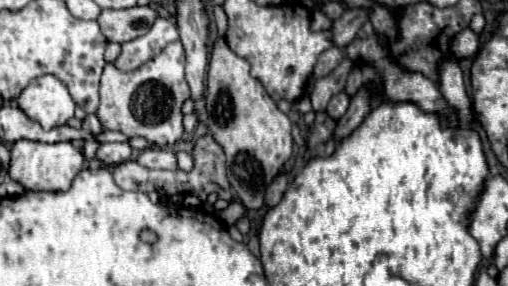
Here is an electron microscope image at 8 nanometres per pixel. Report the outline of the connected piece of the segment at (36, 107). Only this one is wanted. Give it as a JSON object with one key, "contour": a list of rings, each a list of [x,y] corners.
{"contour":[[[43,75],[31,81],[31,85],[17,97],[17,103],[23,113],[33,121],[39,121],[43,129],[65,125],[75,111],[75,103],[67,87],[53,75]]]}

